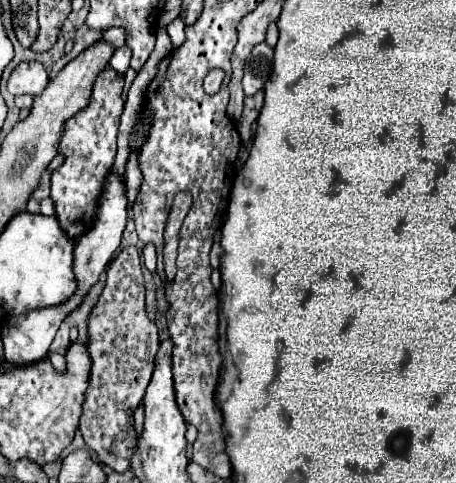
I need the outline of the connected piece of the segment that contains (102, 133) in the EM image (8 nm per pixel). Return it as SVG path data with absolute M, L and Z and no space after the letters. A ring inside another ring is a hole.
M107 67L103 75L99 75L95 81L91 103L75 117L71 117L65 125L65 133L59 145L59 153L65 157L65 163L57 171L53 171L51 199L55 203L61 227L71 239L81 237L85 231L91 229L105 177L113 167L119 117L123 113L121 91L123 91L123 75Z

